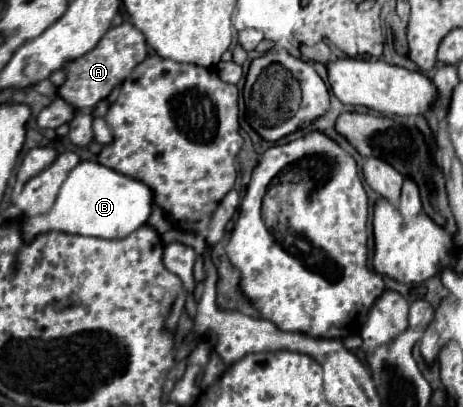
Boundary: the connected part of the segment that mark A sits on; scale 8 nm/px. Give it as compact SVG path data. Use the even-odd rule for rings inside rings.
M124 22L121 26L117 26L117 28L111 28L91 52L87 52L85 56L81 56L81 58L77 58L77 60L67 64L67 68L65 68L67 80L57 90L57 94L63 100L67 100L71 106L75 106L75 110L77 110L75 118L69 122L69 140L73 144L87 146L93 140L93 130L91 130L91 122L93 122L91 110L93 110L93 106L99 100L107 98L111 94L111 90L121 80L125 80L131 74L131 70L141 60L145 60L145 56L147 56L145 36L133 24Z

